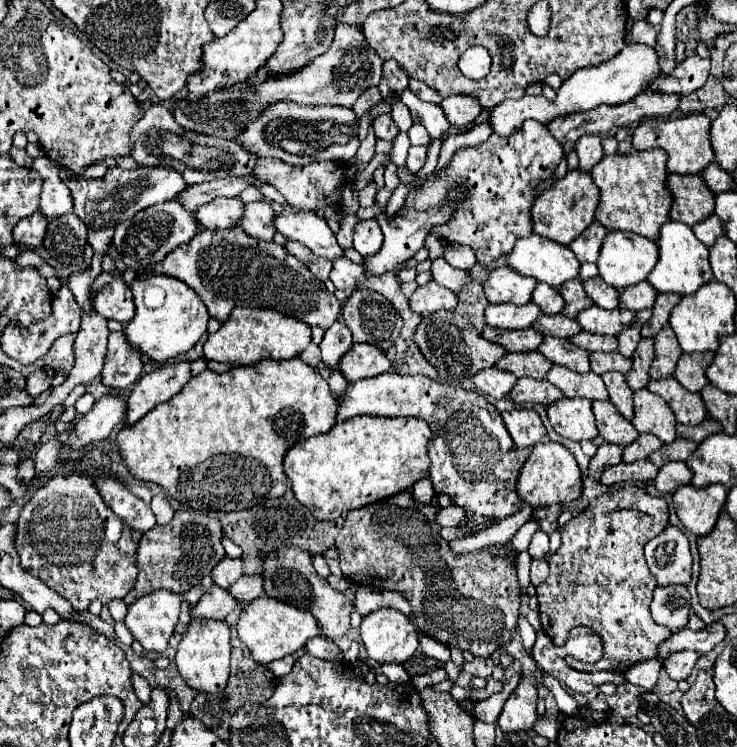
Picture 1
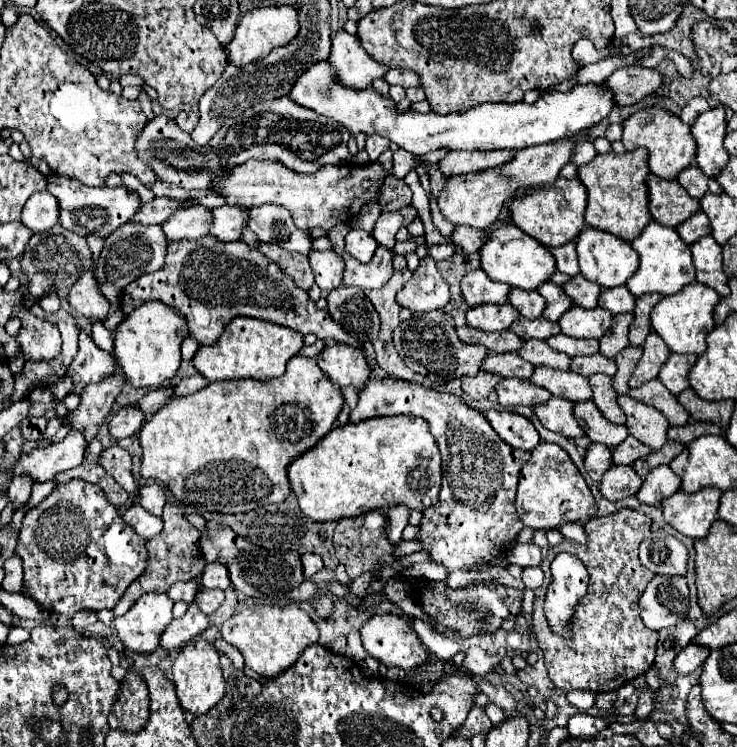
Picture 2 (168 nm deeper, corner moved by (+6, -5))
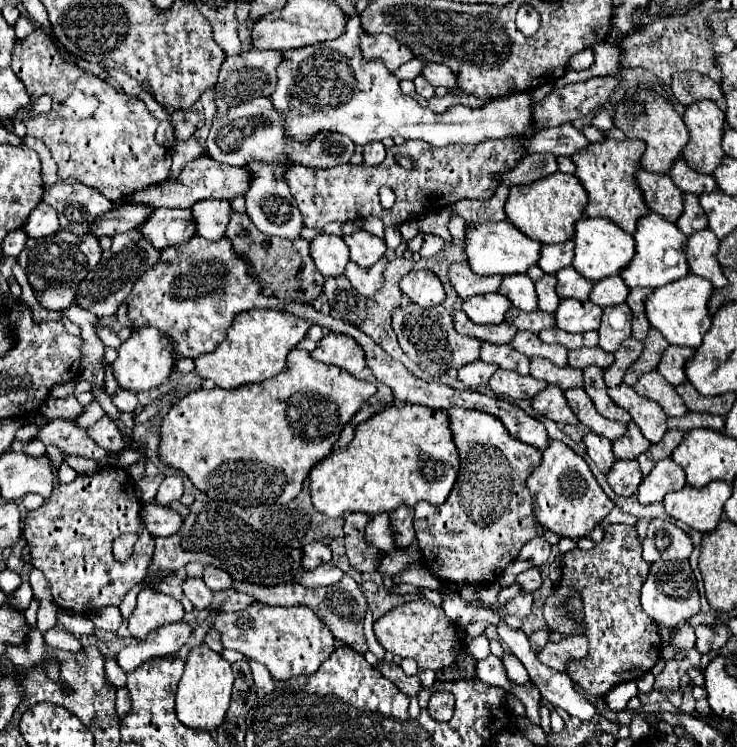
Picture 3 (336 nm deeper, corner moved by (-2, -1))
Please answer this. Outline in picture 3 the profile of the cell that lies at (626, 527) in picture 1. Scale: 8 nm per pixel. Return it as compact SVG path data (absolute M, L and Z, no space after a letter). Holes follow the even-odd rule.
M609 525L605 537L591 551L573 549L563 555L563 577L553 587L553 595L543 605L547 627L553 633L583 633L589 639L589 655L569 663L567 675L585 693L605 697L615 685L635 681L647 673L661 657L661 637L653 619L641 609L639 591L647 579L649 563L641 557L641 541L631 525ZM579 591L583 599L583 621L567 617L563 603Z

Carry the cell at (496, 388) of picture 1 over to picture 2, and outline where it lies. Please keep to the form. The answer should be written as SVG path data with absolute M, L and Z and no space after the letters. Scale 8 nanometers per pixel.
M479 371L479 375L475 377L463 377L461 387L471 399L487 399L495 391L495 385L499 383L499 379L503 379L503 375Z

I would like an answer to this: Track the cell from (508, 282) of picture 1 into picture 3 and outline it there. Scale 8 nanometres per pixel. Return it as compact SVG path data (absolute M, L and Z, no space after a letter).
M465 261L453 263L449 267L449 281L461 299L481 295L481 293L493 293L499 289L501 279L503 279L501 275L489 275L489 277L475 275Z

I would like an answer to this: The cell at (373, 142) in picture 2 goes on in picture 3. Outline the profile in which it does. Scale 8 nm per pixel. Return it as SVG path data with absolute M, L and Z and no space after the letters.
M369 143L363 151L363 165L365 167L377 167L385 159L385 147L383 143Z

